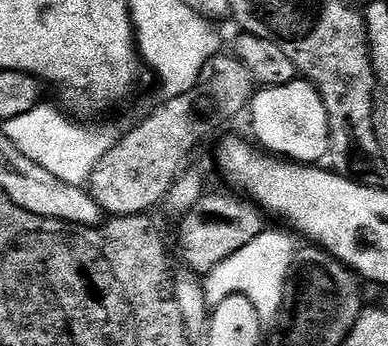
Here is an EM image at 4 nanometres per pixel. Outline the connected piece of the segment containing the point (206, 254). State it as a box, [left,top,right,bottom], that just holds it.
[177,193,266,276]

